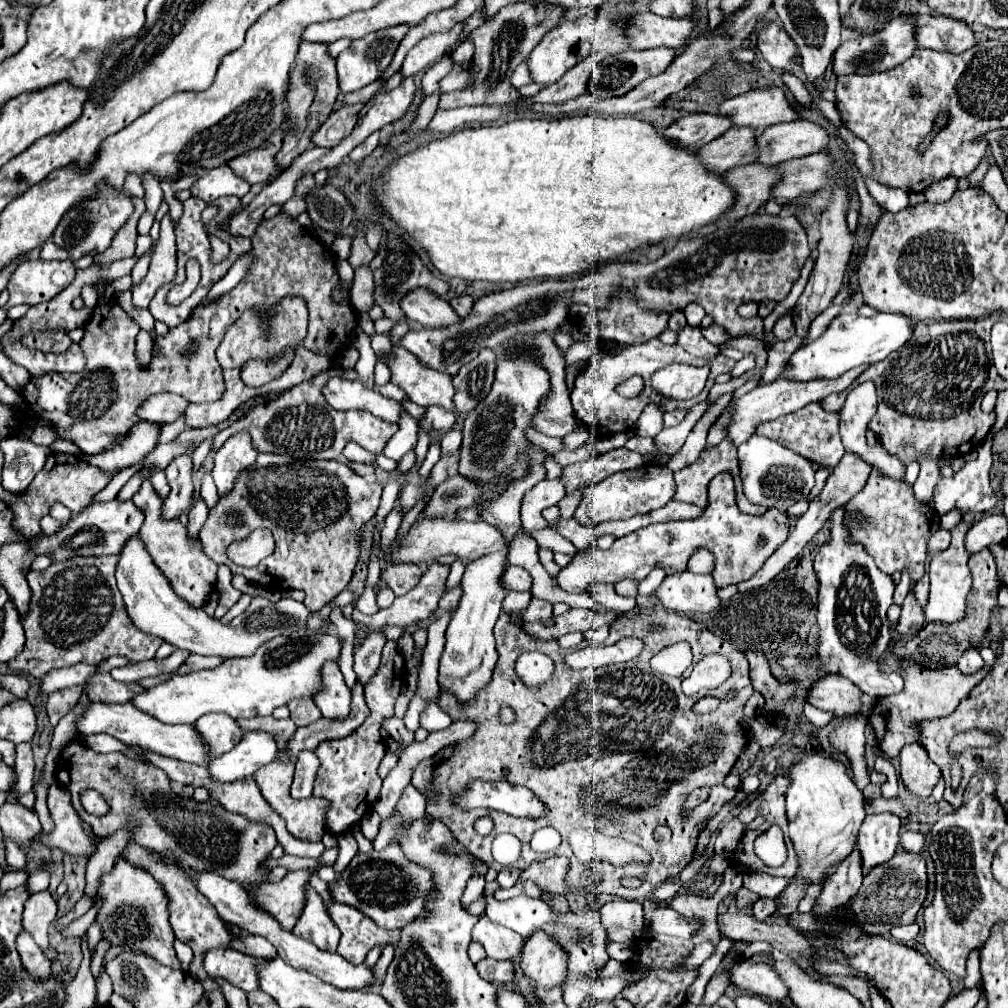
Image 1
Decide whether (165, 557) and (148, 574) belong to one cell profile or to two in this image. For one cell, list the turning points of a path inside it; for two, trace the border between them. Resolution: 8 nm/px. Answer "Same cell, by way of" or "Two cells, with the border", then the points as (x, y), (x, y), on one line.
Two cells, with the border (138, 535), (139, 540), (142, 540), (149, 556), (153, 559), (155, 566), (167, 577), (175, 594), (191, 606), (202, 607)

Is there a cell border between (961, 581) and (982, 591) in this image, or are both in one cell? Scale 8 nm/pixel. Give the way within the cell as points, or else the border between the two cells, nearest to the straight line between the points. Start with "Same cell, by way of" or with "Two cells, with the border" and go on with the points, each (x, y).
Two cells, with the border (955, 622), (961, 621), (962, 617), (966, 615), (966, 605), (969, 603), (972, 574), (968, 561), (972, 554)

